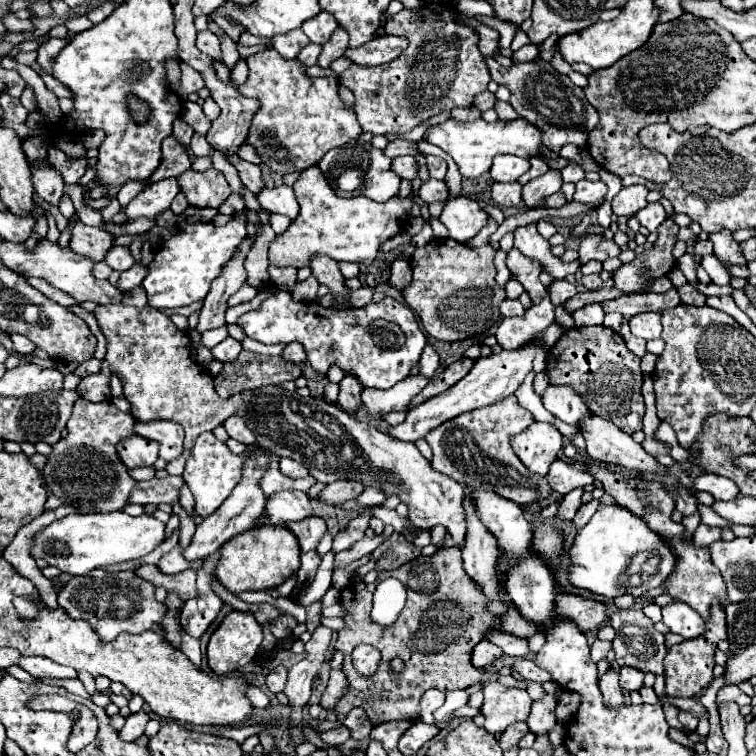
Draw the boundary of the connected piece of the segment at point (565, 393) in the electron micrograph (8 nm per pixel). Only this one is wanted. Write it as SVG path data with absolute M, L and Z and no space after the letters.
M553 387L543 393L543 405L549 413L553 413L557 419L573 425L575 429L581 431L581 423L591 411L583 403L583 399L569 387Z

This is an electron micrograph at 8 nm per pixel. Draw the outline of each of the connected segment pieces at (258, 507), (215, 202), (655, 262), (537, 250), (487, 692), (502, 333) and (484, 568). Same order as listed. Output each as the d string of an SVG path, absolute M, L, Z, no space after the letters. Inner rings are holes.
M253 449L243 465L243 479L241 483L233 489L233 493L223 501L223 505L219 507L219 511L211 513L207 519L203 519L203 523L197 525L197 531L195 531L195 537L191 541L191 545L183 551L183 557L187 561L193 561L193 559L203 559L207 555L211 555L213 551L217 551L225 541L233 539L235 535L251 529L257 521L257 517L263 513L263 507L265 507L265 493L263 489L259 487L263 475L267 473L267 451L265 449Z
M187 169L177 177L181 193L187 197L187 203L193 207L213 207L217 209L229 195L229 183L217 169L193 171Z
M665 219L653 247L637 255L631 263L621 265L613 273L615 289L623 291L625 295L633 295L637 291L647 291L647 287L651 287L653 281L665 277L677 263L673 257L677 231L679 225L673 219Z
M535 223L519 227L515 231L515 247L529 257L531 261L537 261L549 275L555 279L563 279L569 273L575 273L579 269L579 261L573 263L563 263L559 257L551 253L551 245L547 239L543 239L535 227Z
M499 681L487 683L483 687L483 707L481 713L485 717L485 729L493 735L503 733L509 725L525 721L529 715L529 707L531 707L531 697L529 693L523 689L509 689L505 685L501 685Z
M547 295L541 305L533 305L523 317L503 317L495 331L499 345L507 351L523 347L525 343L529 343L529 339L543 333L545 327L555 321L553 309L555 307Z
M465 495L463 501L467 515L467 539L461 547L465 571L471 579L475 579L481 585L481 591L489 599L489 611L493 615L503 615L505 605L497 597L501 583L495 573L495 565L499 561L501 551L495 545L495 537L491 535L491 531L487 531L487 527L483 527L483 521L477 517L471 495Z

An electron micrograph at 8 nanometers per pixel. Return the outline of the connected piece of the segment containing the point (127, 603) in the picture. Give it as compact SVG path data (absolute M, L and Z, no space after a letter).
M93 569L83 577L73 577L67 581L67 587L59 593L59 607L71 615L71 619L83 619L95 627L101 643L115 639L121 633L143 633L155 631L163 637L163 615L167 609L155 599L155 587L139 577L133 571L103 571Z

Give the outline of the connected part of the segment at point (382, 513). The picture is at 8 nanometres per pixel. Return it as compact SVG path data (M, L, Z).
M375 507L373 509L373 515L379 517L379 519L383 519L386 525L393 525L395 531L399 531L399 533L403 533L403 527L405 525L411 525L411 521L409 519L403 519L403 517L398 515L397 511L387 511L383 507Z

